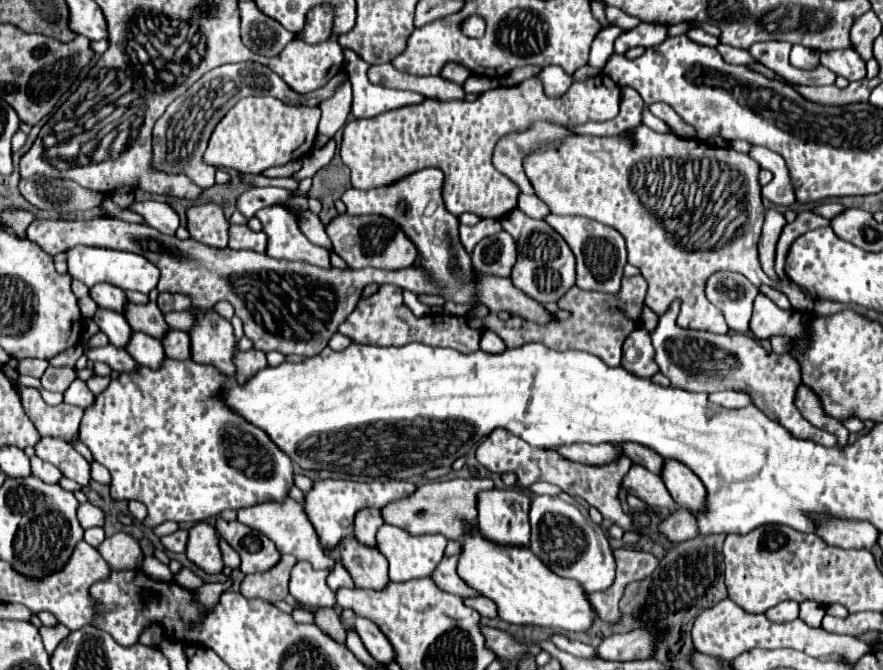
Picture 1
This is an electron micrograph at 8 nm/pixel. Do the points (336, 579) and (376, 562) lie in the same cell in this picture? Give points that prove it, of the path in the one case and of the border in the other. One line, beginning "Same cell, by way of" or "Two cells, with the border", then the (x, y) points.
Two cells, with the border (337, 558), (341, 560), (342, 565), (344, 565), (344, 567), (346, 568), (346, 571), (348, 571), (348, 573), (352, 576), (355, 586)

